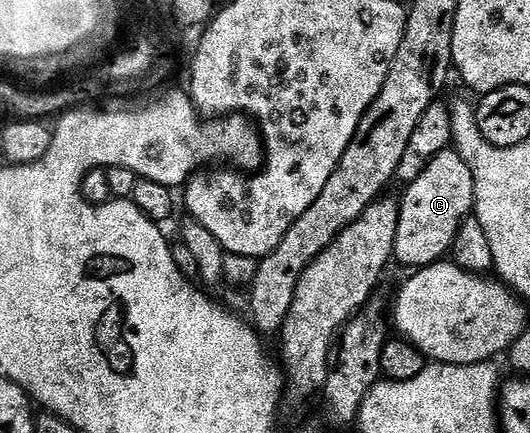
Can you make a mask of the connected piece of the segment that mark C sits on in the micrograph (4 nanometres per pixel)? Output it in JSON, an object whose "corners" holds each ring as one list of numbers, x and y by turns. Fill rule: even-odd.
{"corners":[[450,147,439,151,427,163,427,171,419,179,408,182,404,189,405,194,399,197,399,231,395,231,393,256,396,264,410,265,410,270,426,269,450,256,455,235,474,212,475,179,471,167]]}

